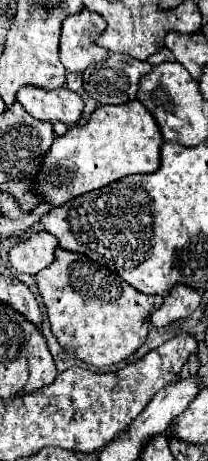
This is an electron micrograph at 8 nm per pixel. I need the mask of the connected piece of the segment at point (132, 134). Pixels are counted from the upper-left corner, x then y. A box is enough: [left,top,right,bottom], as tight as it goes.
[34,100,162,208]

